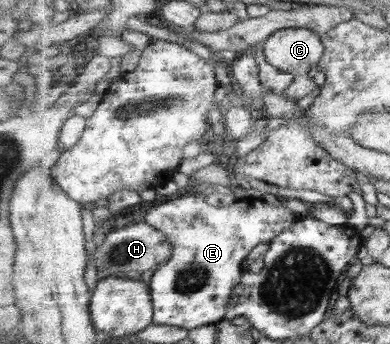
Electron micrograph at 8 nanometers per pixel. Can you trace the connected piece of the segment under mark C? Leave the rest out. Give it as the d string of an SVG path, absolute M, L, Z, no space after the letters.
M282 29L262 45L268 62L280 71L294 75L313 72L325 52L321 36L311 29Z

